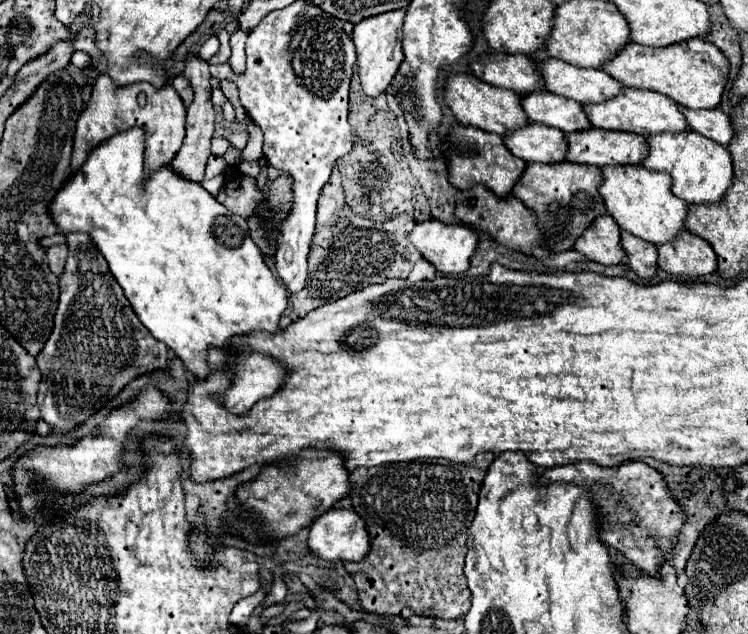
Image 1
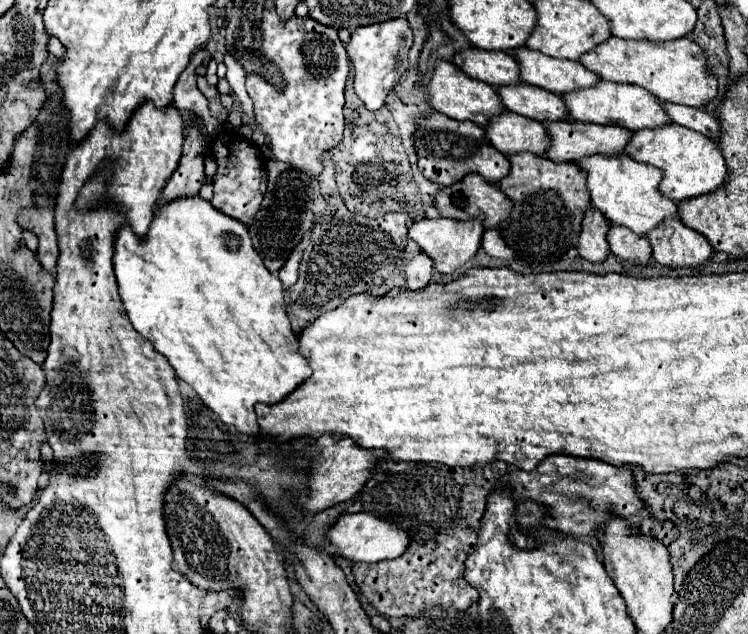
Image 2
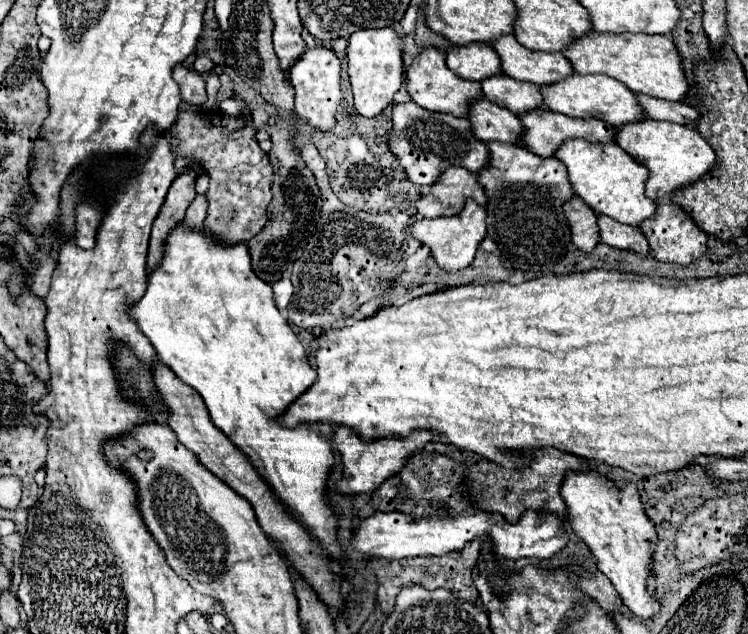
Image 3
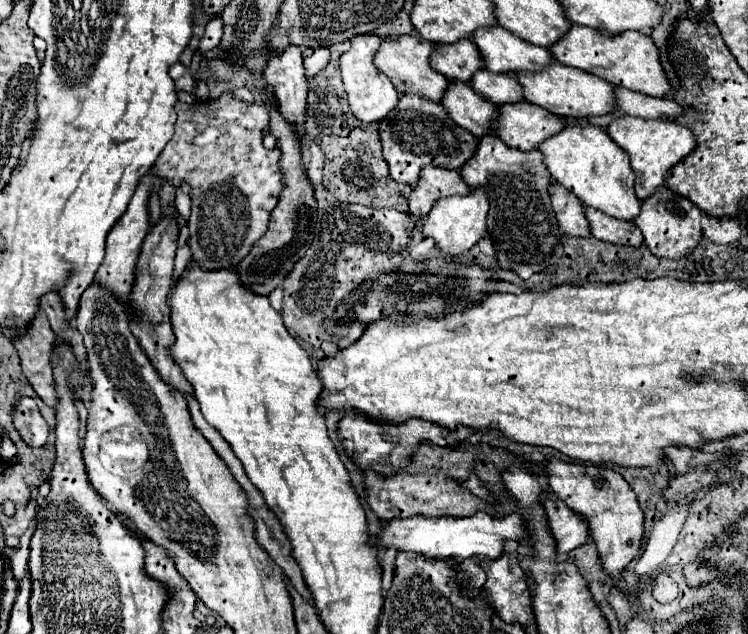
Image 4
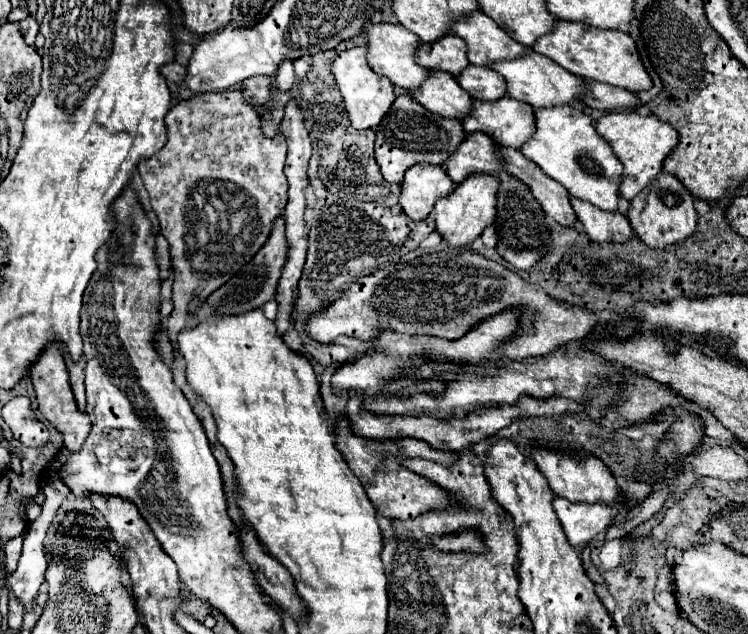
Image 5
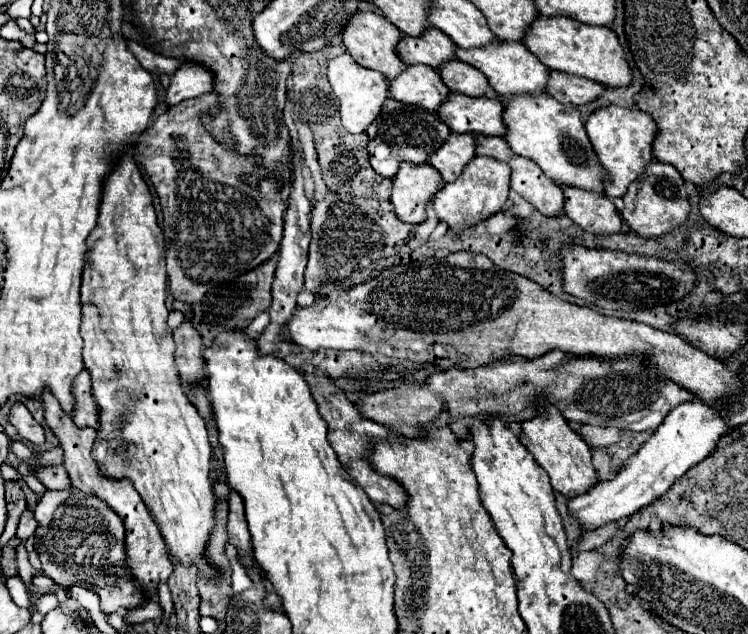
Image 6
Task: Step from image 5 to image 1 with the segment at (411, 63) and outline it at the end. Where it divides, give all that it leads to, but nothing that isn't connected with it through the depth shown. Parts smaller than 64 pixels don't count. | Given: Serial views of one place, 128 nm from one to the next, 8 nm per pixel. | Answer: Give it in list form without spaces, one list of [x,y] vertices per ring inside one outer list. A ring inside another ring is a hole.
[[[468,74],[450,76],[446,82],[444,100],[464,126],[474,126],[474,128],[480,128],[486,132],[506,136],[508,132],[520,130],[530,124],[524,108],[520,108],[520,96],[516,92],[488,86],[488,82],[482,82],[476,76],[468,76]]]

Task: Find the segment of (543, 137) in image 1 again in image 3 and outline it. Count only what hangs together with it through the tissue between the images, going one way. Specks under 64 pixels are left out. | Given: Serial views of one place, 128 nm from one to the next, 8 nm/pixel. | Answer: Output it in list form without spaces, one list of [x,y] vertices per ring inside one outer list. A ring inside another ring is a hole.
[[[480,100],[470,108],[470,122],[474,136],[482,142],[506,142],[520,144],[524,126],[518,114],[504,110],[490,100]]]

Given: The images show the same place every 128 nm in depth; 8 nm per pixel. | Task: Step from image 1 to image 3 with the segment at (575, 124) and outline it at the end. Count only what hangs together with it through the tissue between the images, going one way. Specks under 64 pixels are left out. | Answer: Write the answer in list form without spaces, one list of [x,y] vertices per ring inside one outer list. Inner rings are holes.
[[[494,76],[492,80],[484,80],[482,92],[486,100],[508,108],[514,114],[538,110],[544,106],[540,86],[534,86],[530,82],[518,82],[508,76]]]

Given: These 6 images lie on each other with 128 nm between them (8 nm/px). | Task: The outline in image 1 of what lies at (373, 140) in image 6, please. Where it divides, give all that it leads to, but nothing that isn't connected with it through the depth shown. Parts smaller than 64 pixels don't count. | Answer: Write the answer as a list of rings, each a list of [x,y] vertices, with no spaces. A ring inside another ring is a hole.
[[[456,124],[448,134],[448,142],[442,146],[442,150],[450,162],[450,184],[460,190],[470,190],[482,184],[498,198],[510,198],[512,188],[518,184],[516,180],[522,178],[526,168],[526,162],[514,156],[498,134],[490,134],[472,126]]]

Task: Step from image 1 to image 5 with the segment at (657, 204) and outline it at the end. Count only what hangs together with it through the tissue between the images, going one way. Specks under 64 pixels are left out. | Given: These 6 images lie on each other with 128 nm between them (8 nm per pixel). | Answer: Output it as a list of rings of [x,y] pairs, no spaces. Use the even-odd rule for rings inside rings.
[[[564,106],[536,110],[536,124],[536,134],[532,136],[532,140],[522,144],[520,152],[528,160],[536,162],[550,178],[560,182],[570,192],[570,196],[586,200],[600,210],[616,212],[620,202],[620,182],[624,166],[618,156],[614,156],[612,146],[596,132],[594,120],[574,106]]]

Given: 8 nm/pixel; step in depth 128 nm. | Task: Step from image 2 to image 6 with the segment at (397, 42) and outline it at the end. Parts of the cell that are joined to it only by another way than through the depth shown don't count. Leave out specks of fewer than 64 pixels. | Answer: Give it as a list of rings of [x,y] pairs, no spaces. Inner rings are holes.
[[[348,52],[336,56],[334,60],[328,62],[328,80],[338,98],[340,118],[342,118],[344,128],[352,134],[366,132],[366,128],[380,114],[380,110],[388,98],[388,80],[376,70],[362,68],[352,56],[348,56]]]

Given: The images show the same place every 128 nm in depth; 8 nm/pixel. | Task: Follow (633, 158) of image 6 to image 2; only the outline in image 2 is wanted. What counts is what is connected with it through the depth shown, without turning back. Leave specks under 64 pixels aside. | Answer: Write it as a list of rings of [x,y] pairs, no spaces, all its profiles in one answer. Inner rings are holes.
[[[666,124],[654,130],[636,132],[628,144],[628,156],[636,162],[646,162],[656,168],[662,168],[664,180],[660,182],[660,192],[674,202],[710,194],[718,190],[728,176],[718,142],[678,124]]]

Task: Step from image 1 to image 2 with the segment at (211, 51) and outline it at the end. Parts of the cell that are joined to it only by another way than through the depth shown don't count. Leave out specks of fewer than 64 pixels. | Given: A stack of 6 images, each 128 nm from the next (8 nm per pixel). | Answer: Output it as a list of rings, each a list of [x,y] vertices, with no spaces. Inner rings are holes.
[[[202,48],[198,50],[186,66],[186,70],[180,74],[176,86],[174,86],[174,106],[178,110],[190,110],[202,118],[206,132],[215,137],[224,129],[223,124],[214,119],[209,111],[208,100],[204,94],[196,88],[196,68],[204,64],[204,60],[210,60],[209,52]]]

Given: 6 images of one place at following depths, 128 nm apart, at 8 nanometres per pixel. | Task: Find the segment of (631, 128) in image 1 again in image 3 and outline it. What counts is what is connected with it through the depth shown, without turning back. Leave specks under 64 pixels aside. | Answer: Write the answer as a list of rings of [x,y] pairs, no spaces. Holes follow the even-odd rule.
[[[574,72],[572,76],[568,76],[568,80],[562,80],[554,86],[544,86],[542,92],[544,92],[546,108],[550,108],[554,112],[562,112],[572,118],[600,118],[614,128],[648,118],[636,98],[636,94],[622,82],[618,82],[610,76],[604,76],[604,74],[582,76],[582,74]]]

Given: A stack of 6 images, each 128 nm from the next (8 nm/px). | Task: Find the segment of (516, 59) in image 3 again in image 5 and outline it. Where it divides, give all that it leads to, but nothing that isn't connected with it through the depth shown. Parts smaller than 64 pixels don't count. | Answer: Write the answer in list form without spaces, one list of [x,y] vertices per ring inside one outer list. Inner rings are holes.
[[[472,12],[466,20],[456,22],[452,32],[466,42],[468,60],[474,66],[490,66],[498,60],[514,60],[526,52],[532,52],[530,46],[512,40],[484,12]]]

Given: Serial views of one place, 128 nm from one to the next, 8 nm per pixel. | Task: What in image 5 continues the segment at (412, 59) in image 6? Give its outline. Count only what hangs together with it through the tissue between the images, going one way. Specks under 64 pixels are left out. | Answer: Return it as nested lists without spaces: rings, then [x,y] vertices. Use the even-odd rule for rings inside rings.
[[[446,34],[436,42],[422,44],[422,48],[418,48],[418,64],[428,70],[442,70],[460,76],[460,72],[470,64],[466,42],[460,36]]]

